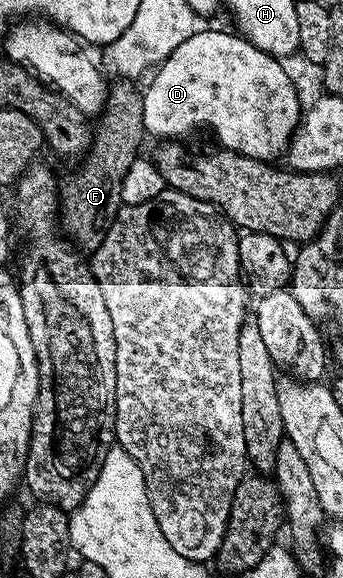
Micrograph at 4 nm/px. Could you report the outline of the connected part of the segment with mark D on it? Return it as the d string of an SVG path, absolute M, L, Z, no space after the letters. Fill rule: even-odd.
M198 30L190 38L186 38L186 42L182 42L182 46L178 46L160 65L151 73L152 81L148 84L148 89L143 89L142 95L144 98L144 131L149 137L164 136L165 141L172 142L177 138L184 138L187 132L192 132L195 128L208 127L210 131L216 135L216 140L221 149L230 152L241 152L243 156L253 156L255 160L271 161L272 156L276 156L285 151L288 143L292 140L292 135L296 132L296 127L300 125L300 117L302 115L302 105L299 96L296 93L293 82L286 76L279 59L270 54L266 54L262 50L258 50L258 46L254 46L250 41L245 40L243 35L232 32L204 32Z

